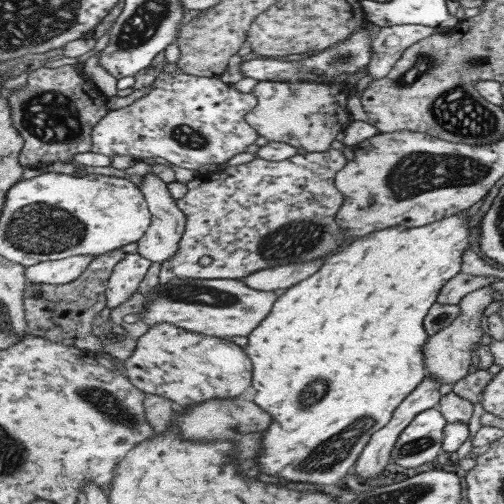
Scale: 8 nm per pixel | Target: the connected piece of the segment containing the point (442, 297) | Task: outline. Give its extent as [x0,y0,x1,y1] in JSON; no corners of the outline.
[436,270,498,304]

